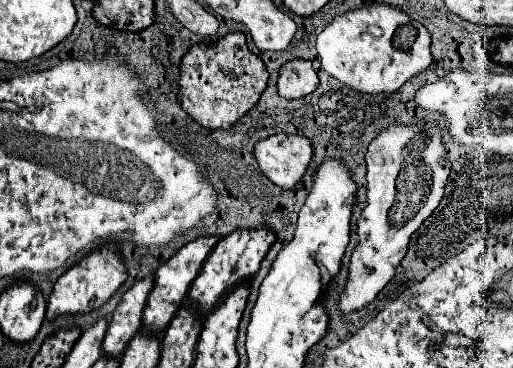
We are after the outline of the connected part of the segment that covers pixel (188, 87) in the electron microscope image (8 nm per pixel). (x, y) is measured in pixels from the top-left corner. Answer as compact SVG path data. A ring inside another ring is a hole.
M229 33L213 43L193 45L181 59L179 101L181 107L203 127L231 127L265 91L269 73L263 61L249 51L243 33Z

